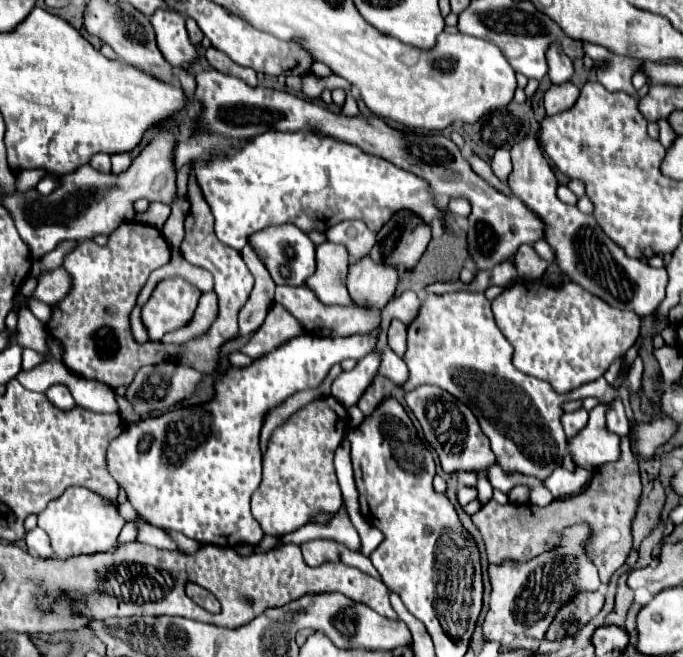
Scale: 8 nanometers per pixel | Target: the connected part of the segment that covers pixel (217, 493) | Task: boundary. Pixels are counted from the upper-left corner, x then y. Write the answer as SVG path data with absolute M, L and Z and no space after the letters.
M380 326L366 334L354 334L344 338L322 338L304 334L286 342L286 346L280 346L280 350L270 352L262 360L254 360L248 368L230 370L226 376L216 380L216 396L212 402L202 406L178 408L160 418L140 420L132 426L128 424L124 434L120 434L120 438L114 438L106 450L106 468L110 476L126 492L126 498L134 506L138 516L156 528L180 532L200 542L202 546L260 546L260 542L264 540L264 530L250 512L250 496L258 488L262 478L262 452L258 446L258 436L266 410L274 408L298 390L320 388L334 364L340 364L346 358L364 358L376 348L378 336Z

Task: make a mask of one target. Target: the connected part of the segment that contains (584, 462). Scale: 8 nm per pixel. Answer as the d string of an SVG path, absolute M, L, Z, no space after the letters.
M604 404L592 408L586 428L568 442L576 464L586 470L620 460L620 436L606 430L604 412L608 412L608 406Z

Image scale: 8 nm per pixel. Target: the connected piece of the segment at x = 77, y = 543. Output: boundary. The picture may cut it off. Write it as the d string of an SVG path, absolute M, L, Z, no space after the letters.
M70 486L56 502L48 504L48 510L44 510L44 514L38 516L38 526L50 536L56 556L66 560L80 554L108 552L114 546L124 520L120 518L118 508L104 502L98 494L92 494L80 486Z

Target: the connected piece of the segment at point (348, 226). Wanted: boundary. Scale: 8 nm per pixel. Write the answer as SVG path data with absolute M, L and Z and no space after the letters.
M348 220L348 222L340 222L336 226L332 226L326 232L326 240L334 242L334 244L342 244L352 262L358 262L362 258L368 256L368 252L372 250L374 242L376 242L376 234L372 230L368 230L364 226L364 222L356 222L356 220Z

